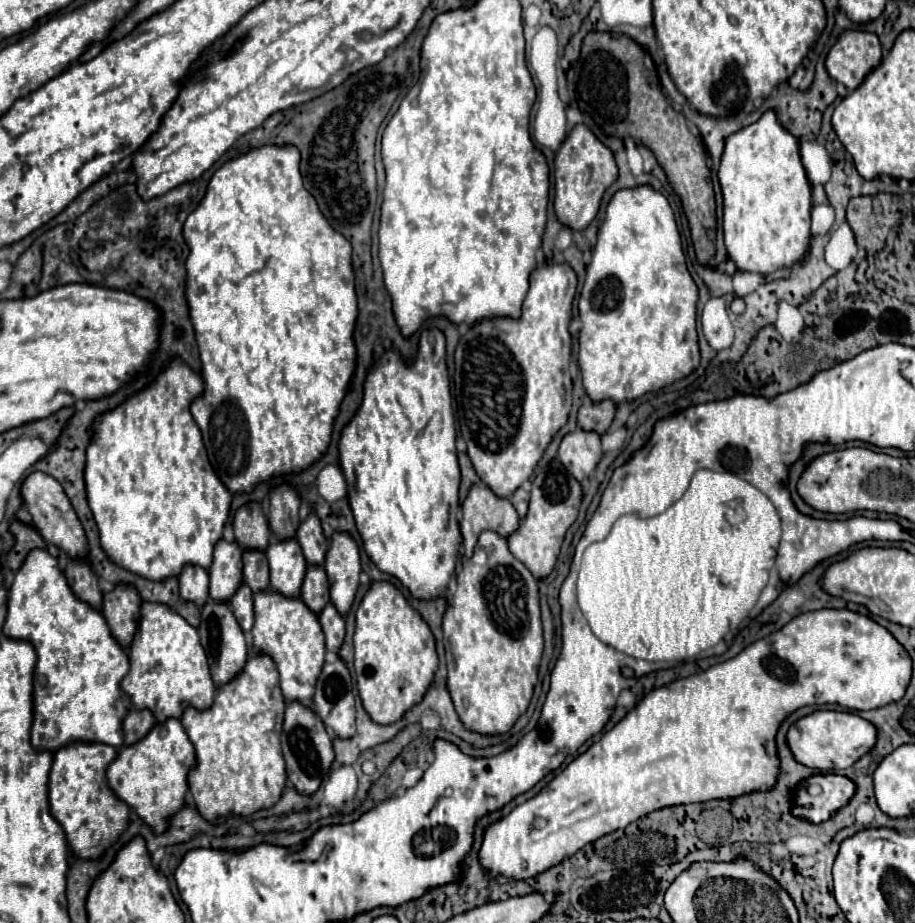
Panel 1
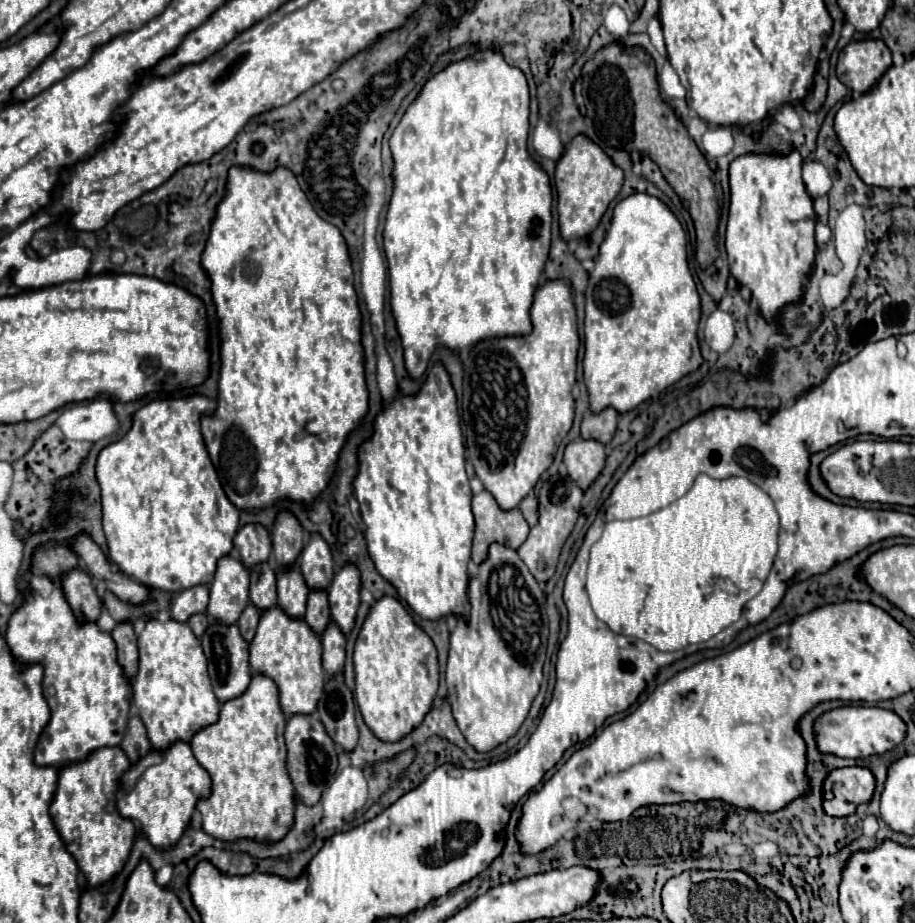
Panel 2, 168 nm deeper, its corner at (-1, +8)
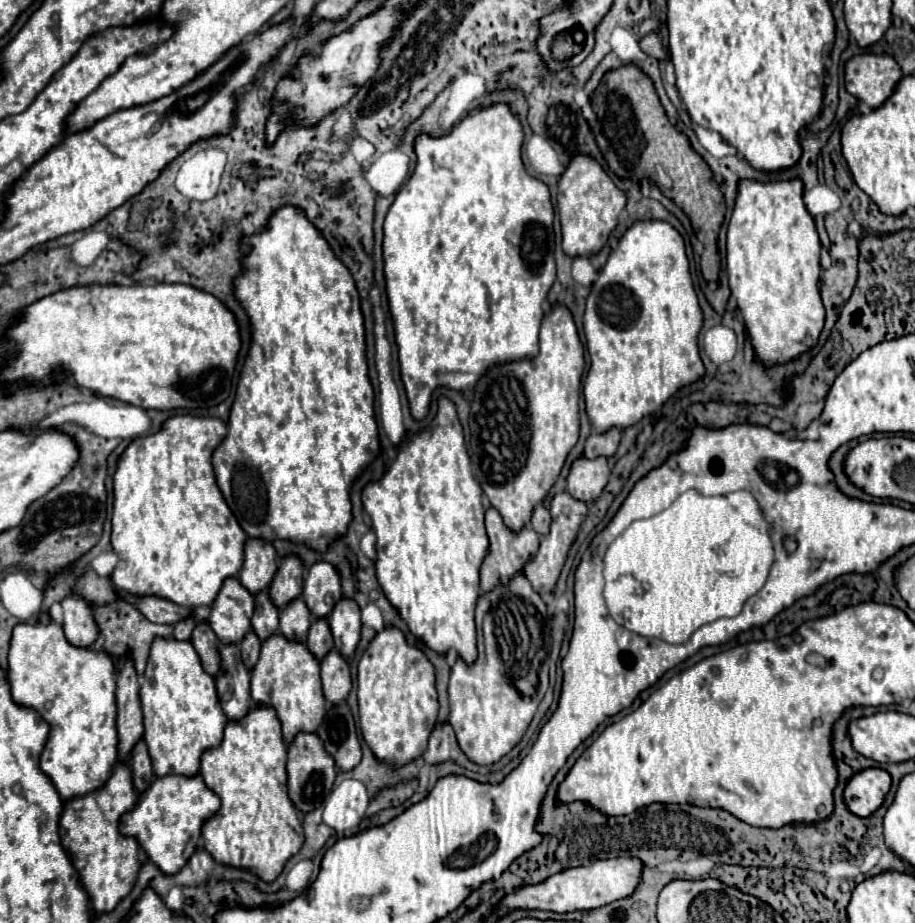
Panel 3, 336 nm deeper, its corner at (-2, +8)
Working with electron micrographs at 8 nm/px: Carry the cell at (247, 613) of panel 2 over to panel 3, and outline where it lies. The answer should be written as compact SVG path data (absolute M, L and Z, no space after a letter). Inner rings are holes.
M249 631L245 635L245 639L239 643L239 649L241 649L241 657L243 657L243 663L245 667L251 671L259 659L259 651L261 651L261 641L257 639L257 635L253 631Z

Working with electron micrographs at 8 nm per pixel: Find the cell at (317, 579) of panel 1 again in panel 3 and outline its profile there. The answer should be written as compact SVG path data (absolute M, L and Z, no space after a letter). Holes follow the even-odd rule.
M315 619L311 623L307 641L305 641L307 649L321 661L331 649L333 649L333 637L331 637L331 629L327 625L325 619Z

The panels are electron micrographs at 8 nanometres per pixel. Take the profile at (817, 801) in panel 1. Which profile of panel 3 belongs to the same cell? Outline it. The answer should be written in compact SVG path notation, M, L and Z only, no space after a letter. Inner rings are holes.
M865 769L853 775L849 785L845 787L845 803L851 813L859 817L869 817L883 805L889 789L891 775L885 769Z

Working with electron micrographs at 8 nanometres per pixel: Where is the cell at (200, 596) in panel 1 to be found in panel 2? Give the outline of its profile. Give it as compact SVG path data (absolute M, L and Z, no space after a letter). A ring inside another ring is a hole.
M200 583L200 585L180 591L174 597L172 613L174 613L176 621L186 621L190 615L206 611L206 607L208 607L208 587L204 583Z

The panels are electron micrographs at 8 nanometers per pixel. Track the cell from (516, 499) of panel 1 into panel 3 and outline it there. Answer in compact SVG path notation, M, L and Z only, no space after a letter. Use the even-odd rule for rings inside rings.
M543 505L535 507L535 513L531 517L531 527L539 533L539 535L547 535L549 533L549 525L551 525L551 515Z

